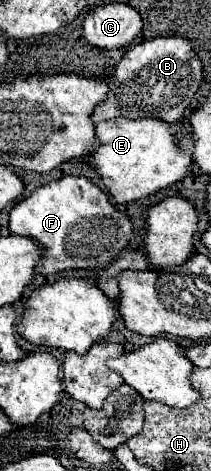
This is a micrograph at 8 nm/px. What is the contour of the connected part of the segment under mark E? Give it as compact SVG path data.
M126 119L98 123L96 133L100 147L90 155L92 167L102 177L106 189L116 199L116 203L138 201L154 195L160 189L184 179L192 171L194 141L190 137L188 125L182 121L166 123L160 119Z

